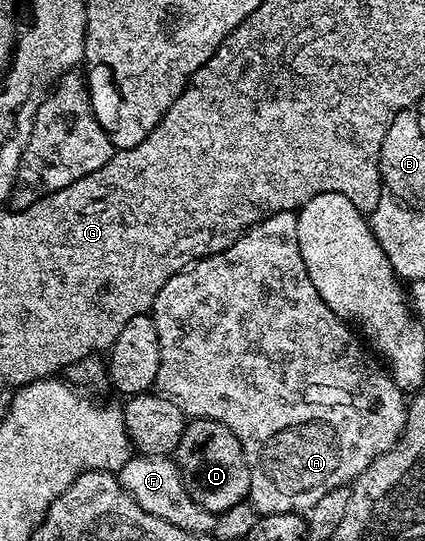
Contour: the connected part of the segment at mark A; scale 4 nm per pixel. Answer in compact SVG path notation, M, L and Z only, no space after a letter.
M294 212L275 213L266 217L225 251L214 253L204 261L196 261L191 268L182 269L177 275L173 275L173 279L169 279L165 287L161 287L157 299L151 304L149 316L157 327L157 339L161 347L161 367L157 367L154 392L162 393L170 401L177 403L177 407L181 407L188 418L216 421L229 427L229 431L237 435L243 448L243 458L249 467L249 504L260 515L272 517L278 513L306 514L313 503L317 503L317 499L321 499L329 491L350 486L356 477L363 474L365 467L373 463L375 457L385 455L403 434L407 422L408 398L397 387L390 372L372 356L368 346L357 336L356 330L342 321L327 306L325 299L321 299L321 295L317 295L317 287L313 287L313 279L309 279L309 271L305 271L305 259L301 259L297 243L297 216Z

